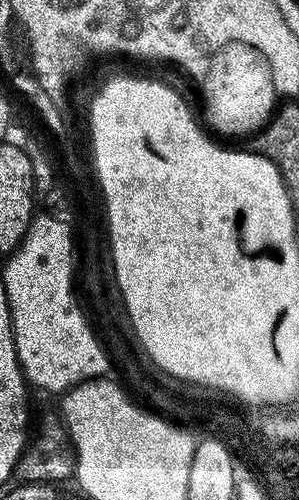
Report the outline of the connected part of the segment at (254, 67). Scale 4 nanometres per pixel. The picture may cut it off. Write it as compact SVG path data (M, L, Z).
M229 42L217 50L208 64L208 74L202 79L202 86L208 118L220 134L255 135L267 127L277 109L278 95L272 64L262 56L262 52L244 42Z

